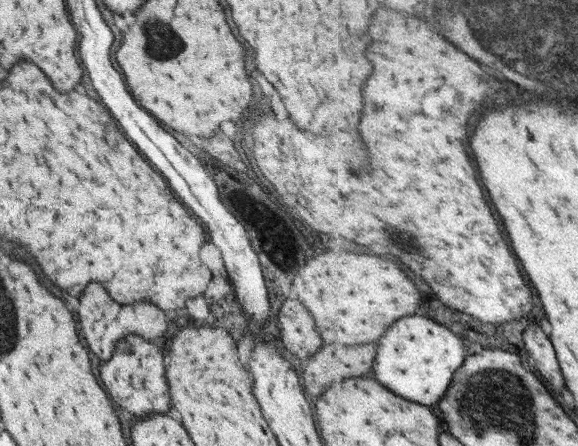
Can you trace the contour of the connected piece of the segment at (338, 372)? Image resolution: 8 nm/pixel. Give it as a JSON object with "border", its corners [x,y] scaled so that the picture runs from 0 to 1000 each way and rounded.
{"border":[[[616,774],[599,787],[554,787],[522,836],[522,859],[533,881],[554,886],[581,850],[626,845],[647,832],[654,774]]]}

